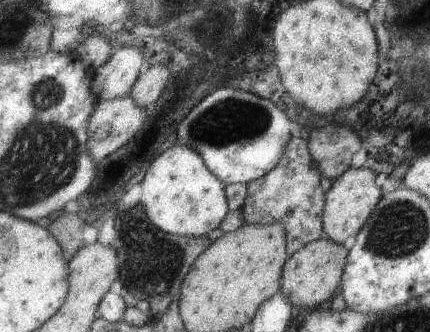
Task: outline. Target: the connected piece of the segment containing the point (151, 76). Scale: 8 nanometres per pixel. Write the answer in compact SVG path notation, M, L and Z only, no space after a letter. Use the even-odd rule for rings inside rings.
M161 64L146 67L129 95L134 97L140 106L147 108L147 105L155 103L161 97L161 93L168 86L169 79L171 79L169 67Z

